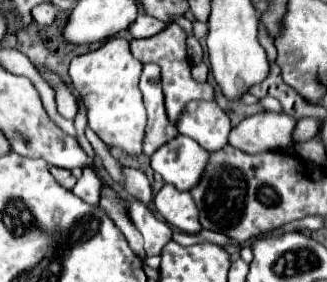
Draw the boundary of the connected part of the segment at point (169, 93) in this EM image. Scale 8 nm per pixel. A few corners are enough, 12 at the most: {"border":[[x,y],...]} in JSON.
{"border":[[167,23],[131,41],[131,53],[161,67],[165,109],[175,125],[191,101],[213,101],[191,77],[187,35]]}

